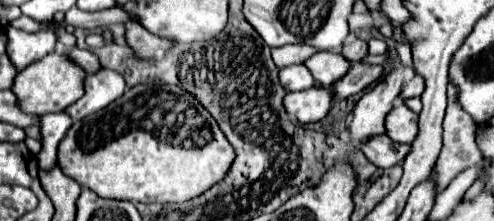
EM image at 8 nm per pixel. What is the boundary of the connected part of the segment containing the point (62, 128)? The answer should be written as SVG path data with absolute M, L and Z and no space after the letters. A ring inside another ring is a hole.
M53 112L45 114L39 120L39 132L41 132L41 152L37 154L39 168L43 172L49 172L57 164L57 144L69 130L73 120L65 112Z

